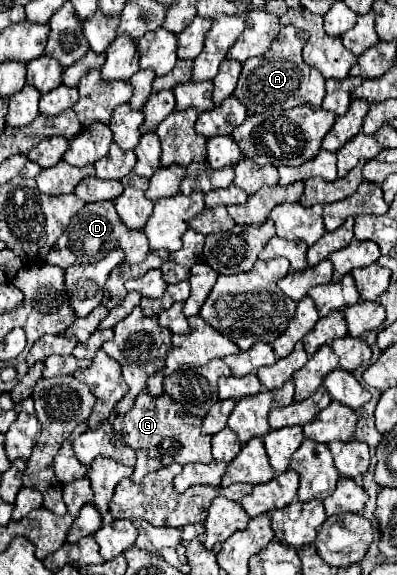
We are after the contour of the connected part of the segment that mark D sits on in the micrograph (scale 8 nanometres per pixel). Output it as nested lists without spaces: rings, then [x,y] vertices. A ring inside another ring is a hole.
[[[99,201],[99,203],[85,205],[77,215],[73,215],[69,227],[63,231],[63,235],[51,247],[51,251],[47,255],[47,263],[57,265],[61,269],[67,269],[75,263],[95,263],[99,259],[103,259],[103,253],[111,251],[113,247],[123,247],[127,263],[139,263],[149,253],[149,243],[147,243],[145,233],[141,229],[127,227],[119,219],[113,201]]]

